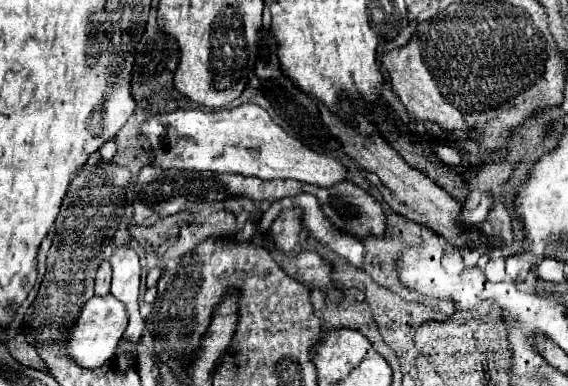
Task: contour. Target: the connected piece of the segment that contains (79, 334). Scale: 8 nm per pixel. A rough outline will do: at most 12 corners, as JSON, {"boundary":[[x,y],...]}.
{"boundary":[[114,296],[90,298],[68,330],[66,354],[106,366],[128,326]]}

